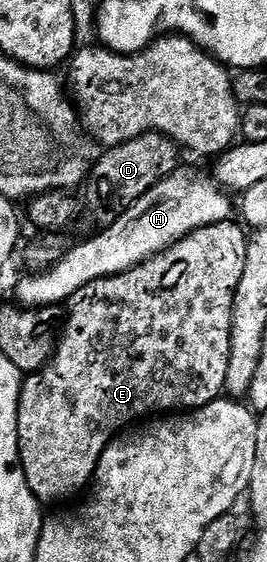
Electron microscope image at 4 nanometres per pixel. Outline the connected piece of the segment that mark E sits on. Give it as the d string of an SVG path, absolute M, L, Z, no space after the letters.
M233 222L216 223L210 227L192 231L187 237L180 239L174 247L169 247L163 253L151 257L146 263L132 267L131 270L124 271L122 275L112 275L106 279L91 281L67 300L65 330L61 332L61 338L57 341L57 349L42 371L30 374L22 382L17 414L21 468L25 471L28 488L43 505L69 499L81 489L83 491L92 482L99 457L105 452L106 445L118 432L158 413L184 413L222 398L227 381L227 361L231 353L233 292L237 290L239 281L243 281L243 265L247 261L247 249L251 242L250 236L248 234L245 236L246 228L240 222L237 222L238 224Z

